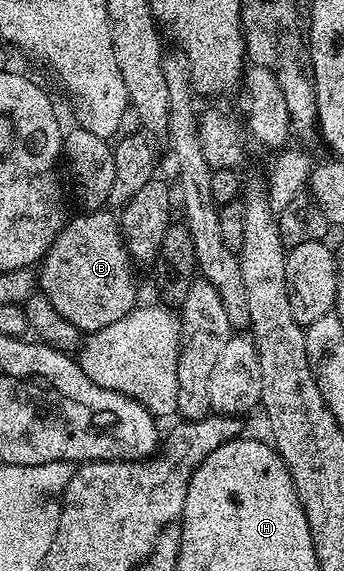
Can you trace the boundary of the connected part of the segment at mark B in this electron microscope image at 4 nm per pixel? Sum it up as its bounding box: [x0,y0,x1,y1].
[37,210,137,334]

